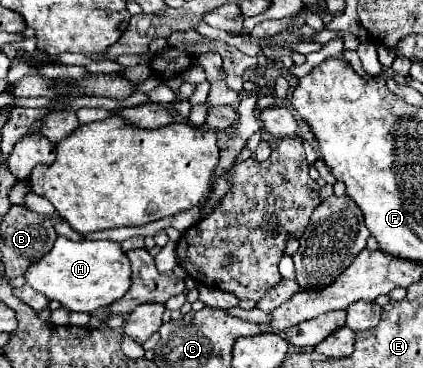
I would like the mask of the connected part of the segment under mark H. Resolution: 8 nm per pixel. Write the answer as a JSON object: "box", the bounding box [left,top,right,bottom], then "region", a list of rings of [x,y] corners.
{"box":[25,235,129,313],"region":[[[59,235],[53,249],[31,263],[25,271],[25,281],[35,291],[41,291],[49,299],[57,299],[63,307],[71,311],[93,313],[99,307],[111,305],[121,299],[129,289],[129,259],[121,253],[121,245],[115,241],[81,241],[73,243]]]}

